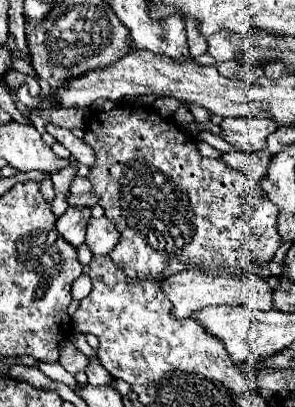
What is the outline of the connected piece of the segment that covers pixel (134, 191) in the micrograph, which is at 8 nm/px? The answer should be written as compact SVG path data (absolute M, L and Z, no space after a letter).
M120 106L92 116L86 124L84 142L90 144L96 154L96 162L88 174L92 194L100 198L98 204L104 208L104 214L122 234L108 256L126 276L138 280L164 280L182 270L220 274L252 272L262 278L270 276L268 264L278 250L278 206L264 196L260 182L250 180L222 160L202 158L196 142L188 134L148 108L126 110Z

